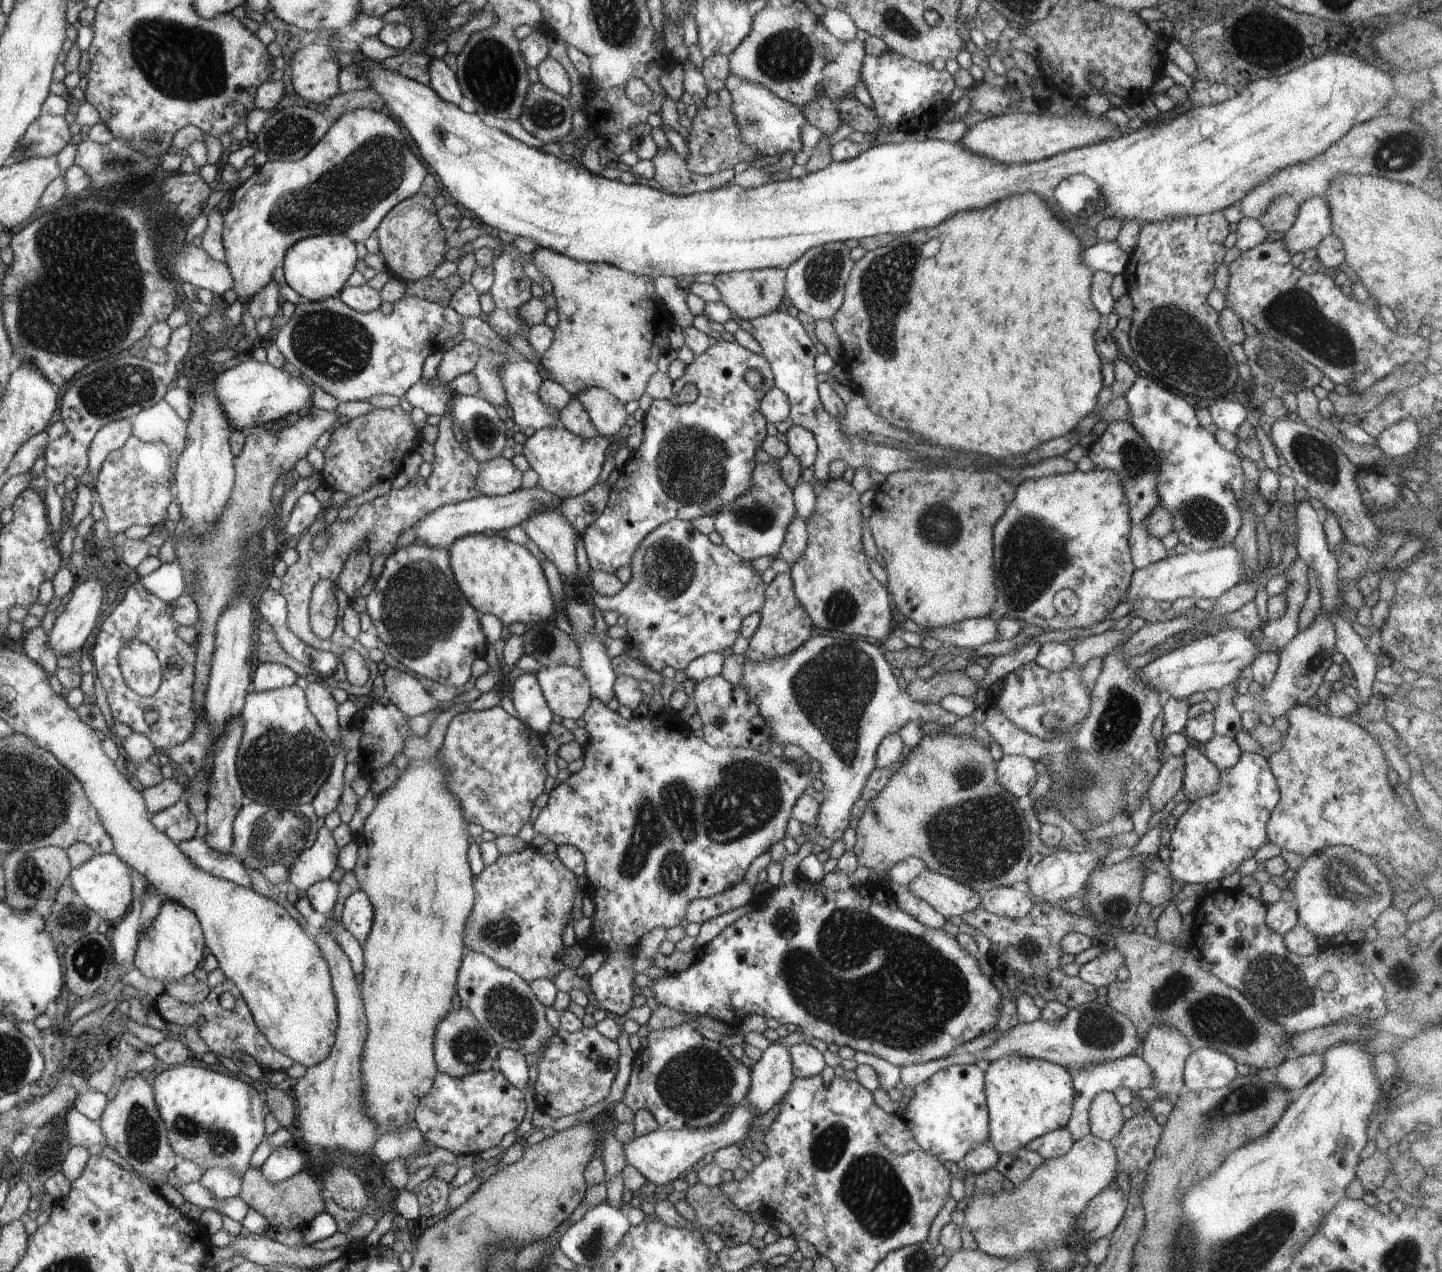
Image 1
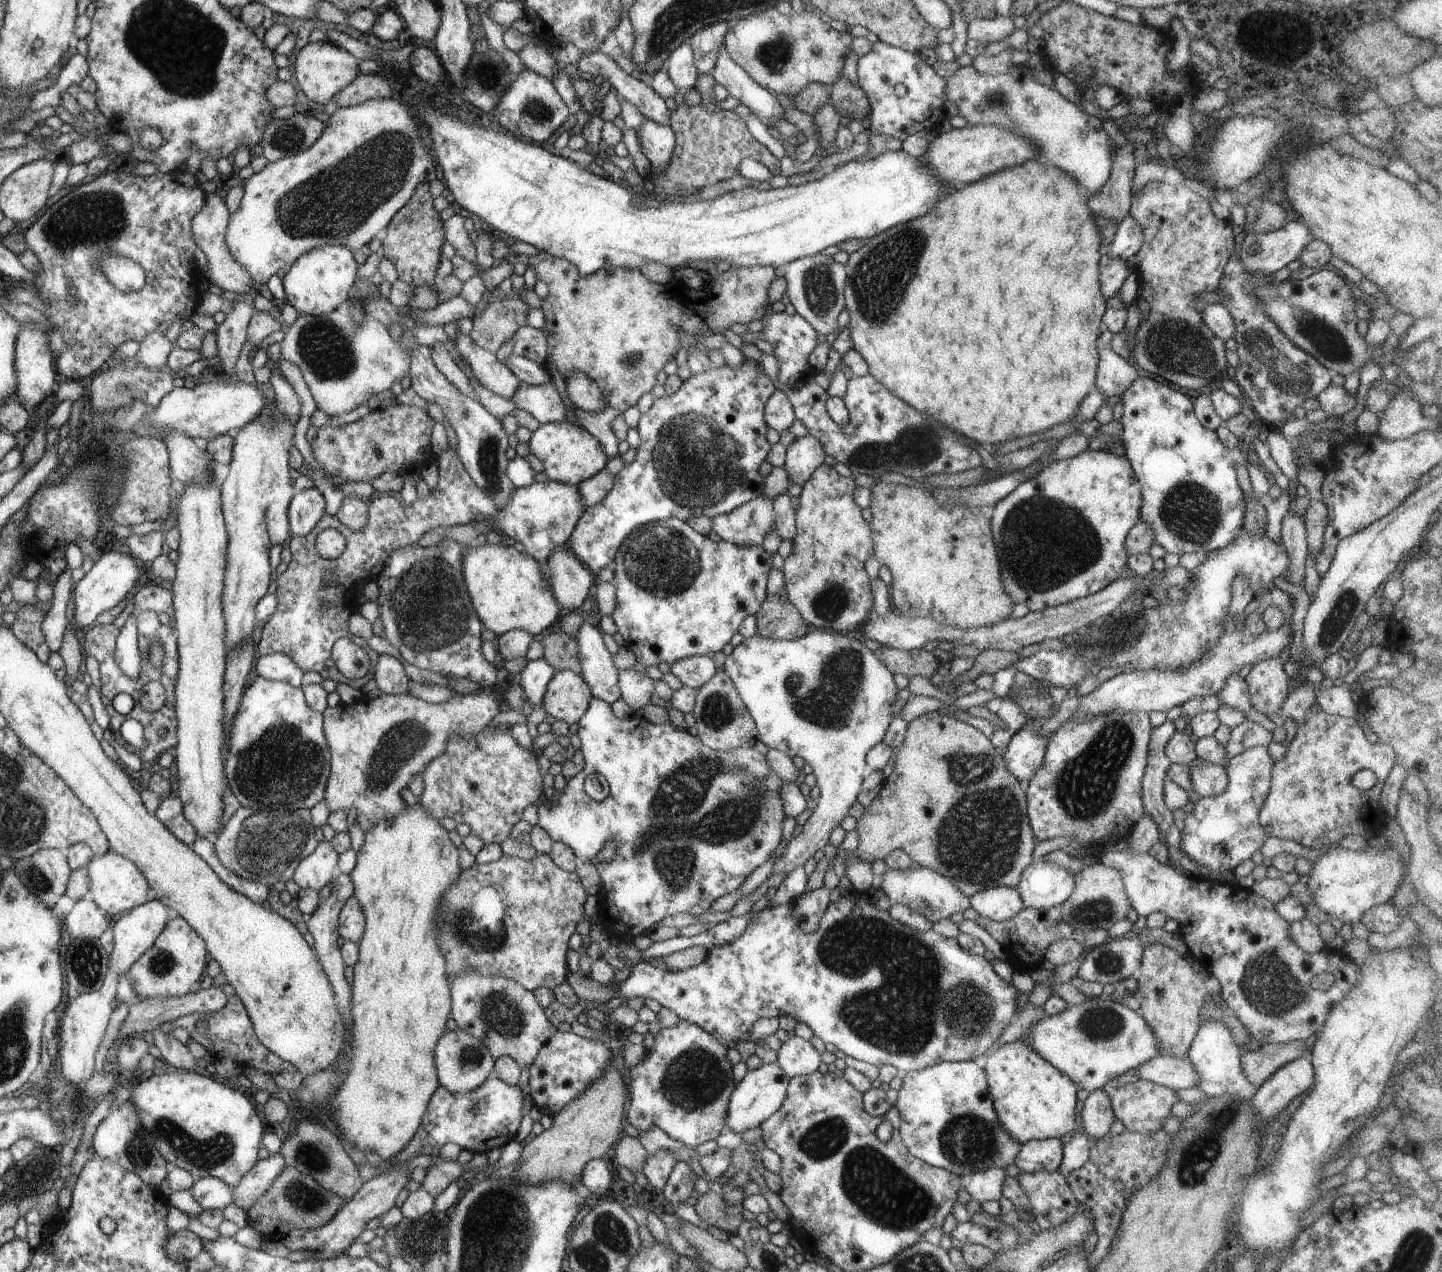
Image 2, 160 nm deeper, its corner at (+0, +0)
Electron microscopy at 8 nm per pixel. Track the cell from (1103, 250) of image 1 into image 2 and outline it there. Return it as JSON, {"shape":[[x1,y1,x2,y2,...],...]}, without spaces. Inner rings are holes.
{"shape":[[1130,214,1126,215,1118,224,1112,244,1109,244,1102,253,1108,253,1123,259,1137,254,1143,243,1142,227]]}

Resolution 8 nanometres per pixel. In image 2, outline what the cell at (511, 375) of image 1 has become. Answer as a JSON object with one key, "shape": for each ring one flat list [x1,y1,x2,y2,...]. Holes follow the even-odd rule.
{"shape":[[459,322,456,324,458,326,457,332,459,334,456,334,455,344,460,357,465,359,465,362,469,365,472,372,475,373,476,379,482,386,485,386,494,394,509,399,516,392,517,386,521,383,521,380,513,373,513,371,504,366,505,362,503,360,500,360,499,362,496,359,494,352,478,347,469,334,464,334,464,332,460,331]]}

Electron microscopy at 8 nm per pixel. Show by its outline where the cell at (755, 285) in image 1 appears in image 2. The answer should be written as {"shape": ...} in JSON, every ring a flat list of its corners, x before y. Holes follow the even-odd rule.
{"shape":[[540,251,534,257,529,257,528,265,534,267,537,278,546,282,549,288,548,296,543,298,541,304,545,314,545,325,543,326,542,331,547,336,549,360,557,366,565,379,568,375,571,376,572,373,582,373,589,376,591,379,594,379,594,382,597,382,598,386,601,387,602,394,604,394,604,398,606,398,606,402,608,402,608,407,614,408,614,410,620,410,622,414,625,410,628,410,630,406,636,407,638,400,640,400,647,392,651,392,658,384,656,379,658,373,664,370,664,366,666,366,668,362,675,360,677,352,680,349,686,349,689,354,693,349,696,349,698,352,704,352,704,354,709,357,710,352,712,352,714,348,721,351,722,345,728,342,724,332,730,329,731,324,740,322,740,324,746,323,748,325,748,323,753,320,762,319,765,316,766,307,770,305,768,303,768,287,774,278,777,277,773,266,756,265,751,267,737,267,734,265,730,267,728,271,720,273,716,278,708,278,707,286,703,289,694,290,693,288,688,287,686,283,683,284,682,280,674,280,673,283,666,284,654,283,642,275,640,268,629,269,628,267,606,266,598,269,597,273,582,275,575,263,570,262,567,259,558,258,557,256,548,254,544,251]]}

